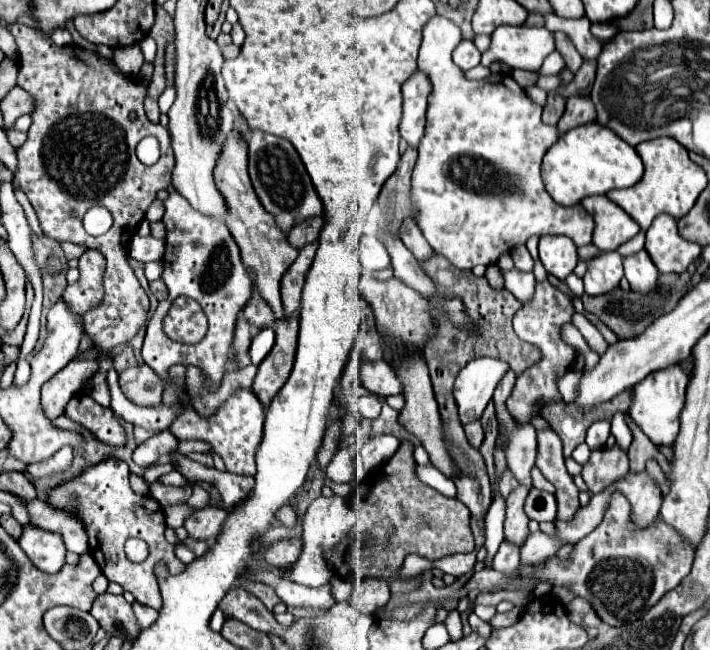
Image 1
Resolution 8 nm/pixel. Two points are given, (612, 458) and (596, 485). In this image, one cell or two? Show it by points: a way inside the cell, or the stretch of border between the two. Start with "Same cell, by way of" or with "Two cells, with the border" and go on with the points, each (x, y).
Same cell, by way of (610, 473)

